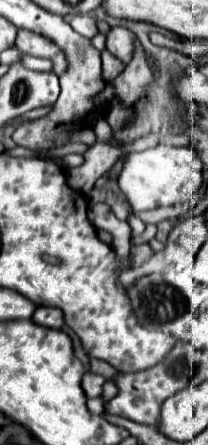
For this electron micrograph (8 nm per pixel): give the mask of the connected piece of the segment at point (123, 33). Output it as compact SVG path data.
M120 26L112 28L110 34L106 36L106 48L124 64L128 64L134 56L134 42L136 42L136 36L130 30Z

